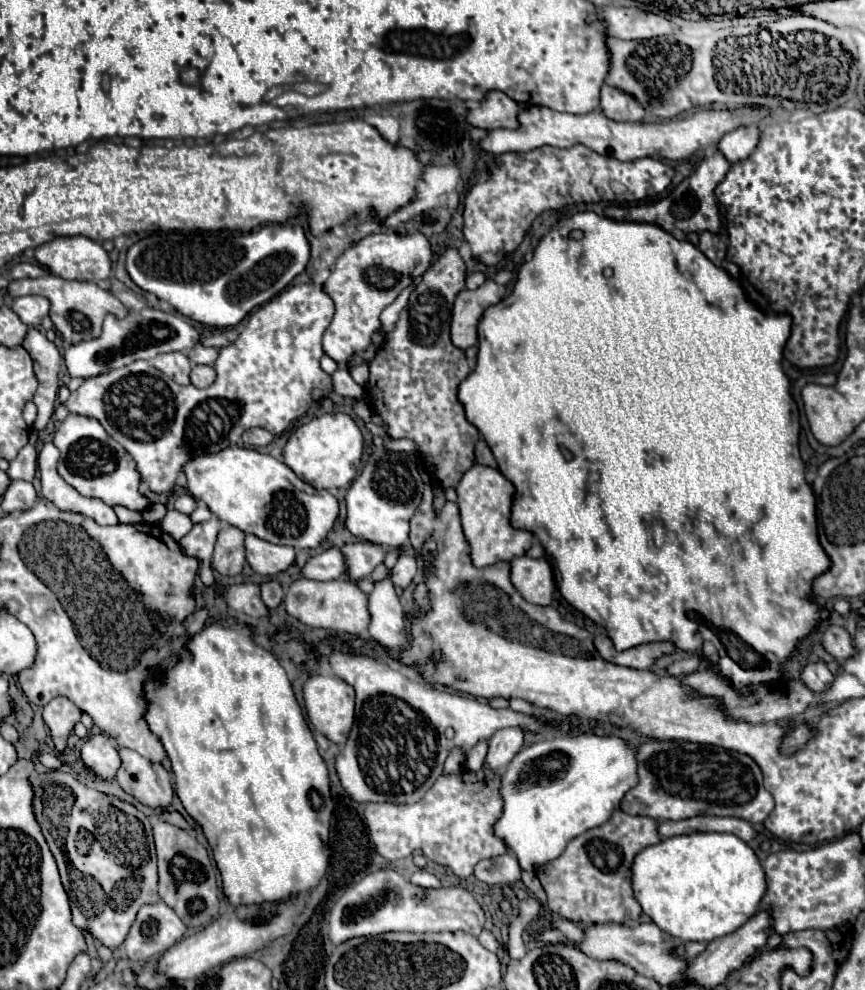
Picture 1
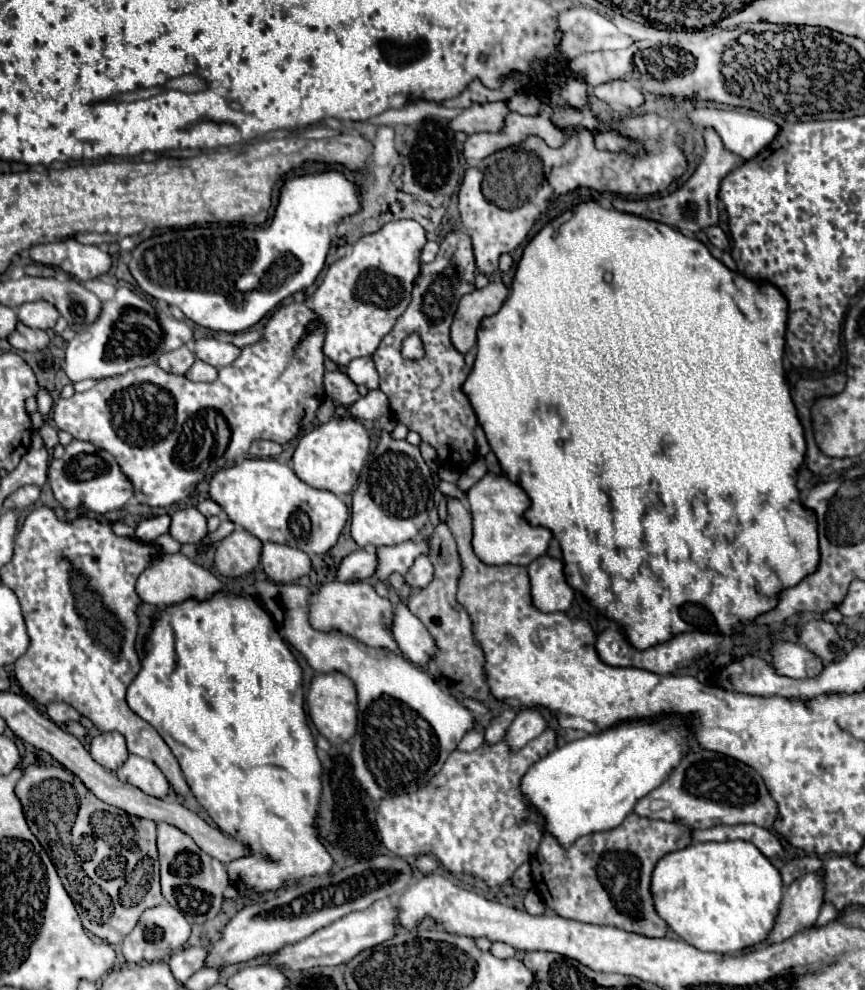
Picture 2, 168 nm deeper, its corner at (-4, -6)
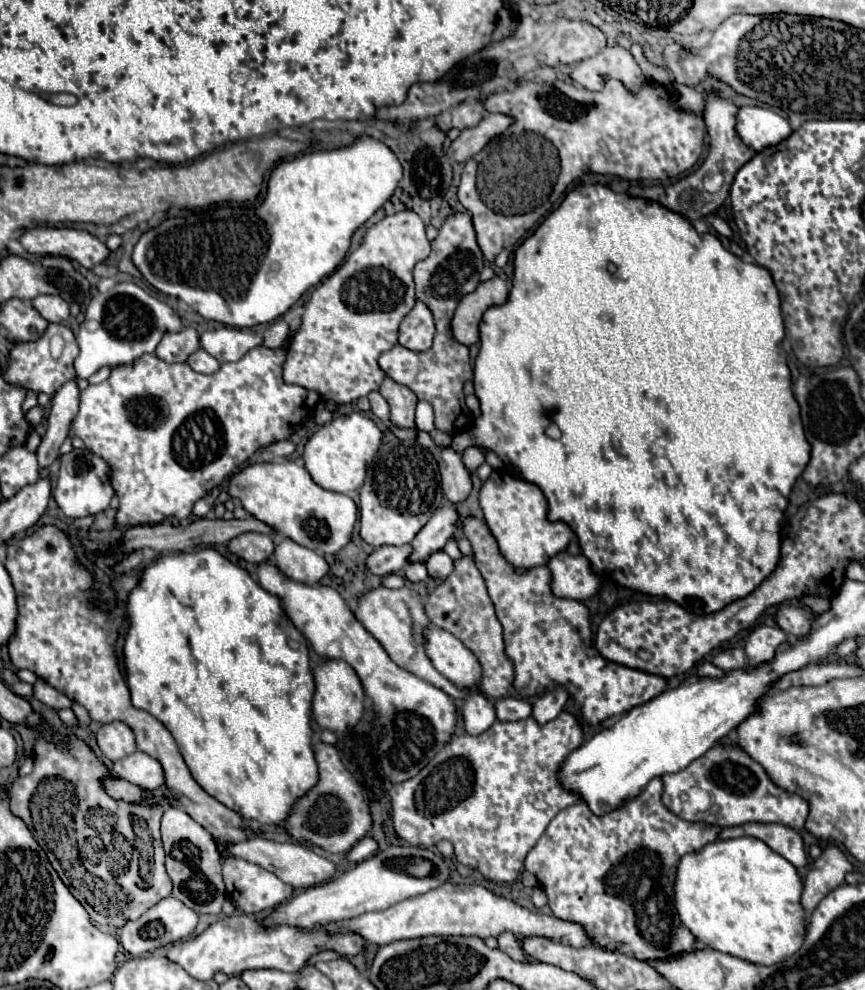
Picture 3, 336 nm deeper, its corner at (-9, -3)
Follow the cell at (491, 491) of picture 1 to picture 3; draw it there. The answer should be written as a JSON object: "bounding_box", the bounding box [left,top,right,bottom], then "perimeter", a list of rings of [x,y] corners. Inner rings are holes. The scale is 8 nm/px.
{"bounding_box":[479,471,573,569],"perimeter":[[[493,471],[481,487],[479,503],[503,557],[515,567],[531,569],[547,565],[551,557],[567,549],[569,539],[573,537],[573,529],[567,523],[551,523],[547,519],[547,499],[543,491],[533,483],[515,479],[509,473]]]}

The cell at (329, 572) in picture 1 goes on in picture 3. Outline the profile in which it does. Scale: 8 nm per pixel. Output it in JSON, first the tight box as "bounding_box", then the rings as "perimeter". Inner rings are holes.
{"bounding_box":[367,545,413,575],"perimeter":[[[401,545],[401,547],[379,547],[367,557],[367,569],[375,575],[391,575],[399,573],[407,563],[413,553],[411,545]]]}

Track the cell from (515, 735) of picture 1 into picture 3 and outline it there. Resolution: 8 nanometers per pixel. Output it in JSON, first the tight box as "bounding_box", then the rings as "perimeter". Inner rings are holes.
{"bounding_box":[533,687,569,725],"perimeter":[[[555,687],[555,691],[547,691],[543,693],[535,703],[533,703],[533,717],[543,725],[551,719],[555,719],[561,711],[563,711],[563,705],[567,703],[569,699],[569,693],[565,687]]]}

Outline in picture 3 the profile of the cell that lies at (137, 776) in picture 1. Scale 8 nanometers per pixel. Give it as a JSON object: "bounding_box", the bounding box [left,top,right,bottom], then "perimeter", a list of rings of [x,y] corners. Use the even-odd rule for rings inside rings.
{"bounding_box":[113,751,165,789],"perimeter":[[[135,751],[135,753],[115,761],[113,767],[121,779],[125,779],[133,785],[139,785],[143,789],[157,789],[165,783],[163,769],[161,769],[159,761],[149,757],[143,751]]]}

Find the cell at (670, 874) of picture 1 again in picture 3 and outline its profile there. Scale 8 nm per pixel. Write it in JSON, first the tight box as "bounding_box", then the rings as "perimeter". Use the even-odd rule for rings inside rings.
{"bounding_box":[675,839,809,967],"perimeter":[[[719,839],[681,859],[675,881],[675,907],[683,925],[697,937],[697,941],[709,945],[715,951],[769,967],[789,959],[803,945],[809,923],[801,905],[801,893],[803,881],[797,869],[761,839]]]}

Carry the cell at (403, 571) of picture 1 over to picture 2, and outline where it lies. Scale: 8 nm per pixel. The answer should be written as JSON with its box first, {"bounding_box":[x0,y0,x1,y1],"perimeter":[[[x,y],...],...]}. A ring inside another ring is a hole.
{"bounding_box":[406,556,432,588],"perimeter":[[[418,556],[418,560],[414,560],[412,568],[406,572],[406,582],[412,586],[412,588],[424,588],[430,580],[432,580],[432,564],[428,560],[428,556]]]}

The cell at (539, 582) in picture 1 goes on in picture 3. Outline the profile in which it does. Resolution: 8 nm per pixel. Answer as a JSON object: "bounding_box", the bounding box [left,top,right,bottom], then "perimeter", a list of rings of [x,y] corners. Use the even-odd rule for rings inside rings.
{"bounding_box":[547,551,601,601],"perimeter":[[[561,551],[547,563],[547,567],[551,569],[551,587],[557,597],[585,601],[601,587],[601,577],[591,571],[591,563],[585,555],[571,555]]]}

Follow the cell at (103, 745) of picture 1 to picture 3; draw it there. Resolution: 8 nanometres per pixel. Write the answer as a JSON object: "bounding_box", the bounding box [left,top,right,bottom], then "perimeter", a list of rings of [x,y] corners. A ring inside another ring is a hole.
{"bounding_box":[97,721,137,761],"perimeter":[[[113,721],[113,723],[103,725],[97,731],[97,745],[103,751],[103,755],[111,761],[123,759],[123,757],[131,755],[133,751],[137,751],[135,735],[133,735],[131,727],[121,721]]]}

